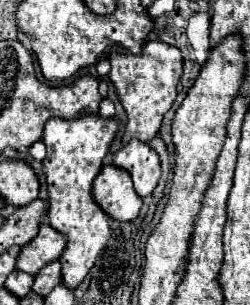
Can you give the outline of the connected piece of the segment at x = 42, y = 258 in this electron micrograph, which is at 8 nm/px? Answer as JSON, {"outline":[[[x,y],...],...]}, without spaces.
{"outline":[[[43,220],[39,234],[27,246],[21,248],[17,268],[29,274],[37,274],[45,264],[57,260],[63,250],[65,250],[65,236],[61,236],[61,232],[53,230],[53,226],[49,226],[47,220]]]}

